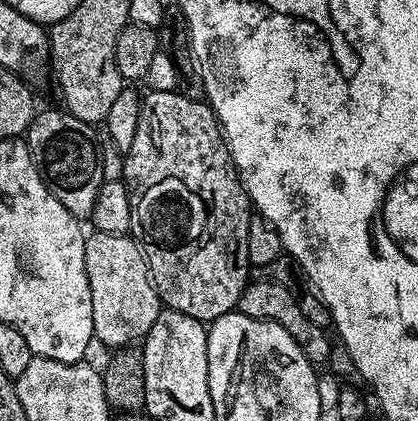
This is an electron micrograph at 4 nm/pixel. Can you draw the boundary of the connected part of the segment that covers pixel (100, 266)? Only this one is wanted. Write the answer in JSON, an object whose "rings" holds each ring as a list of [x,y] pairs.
{"rings":[[[92,231],[85,239],[85,274],[89,278],[89,290],[93,298],[94,339],[108,344],[108,349],[122,348],[130,343],[139,342],[157,322],[161,311],[159,292],[155,281],[147,270],[147,258],[140,241],[134,235],[105,234]]]}

